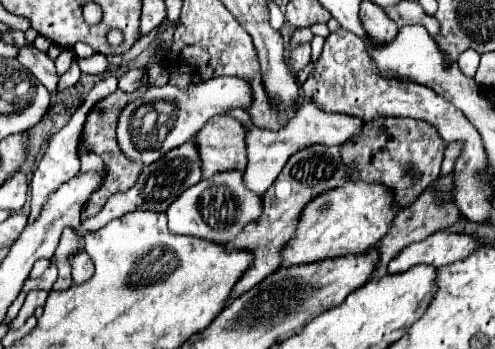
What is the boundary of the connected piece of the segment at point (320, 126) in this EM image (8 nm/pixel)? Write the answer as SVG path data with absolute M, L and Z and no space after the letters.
M310 101L304 103L302 109L296 113L296 117L288 121L288 125L280 131L256 129L256 125L252 125L250 117L242 109L230 109L226 115L242 121L244 127L248 129L248 165L242 179L244 179L244 185L258 195L264 193L274 183L280 169L284 167L284 161L288 161L288 157L296 153L296 149L302 149L304 145L314 145L314 143L342 145L344 141L348 141L348 137L358 135L360 129L364 127L364 121L360 121L358 117L342 115L342 113L324 113L316 109L316 105L312 105Z

